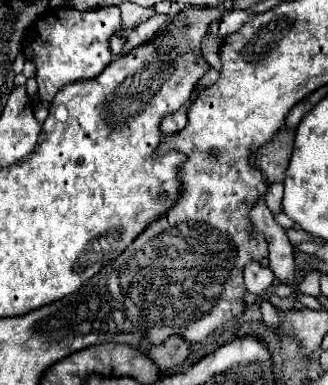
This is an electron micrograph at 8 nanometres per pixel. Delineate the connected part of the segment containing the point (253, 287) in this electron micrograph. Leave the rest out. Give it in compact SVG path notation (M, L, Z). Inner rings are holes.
M254 261L254 267L248 267L248 265L244 267L246 289L254 295L262 295L264 291L268 291L274 281L276 281L276 277L274 277L272 269L260 265L258 261Z

